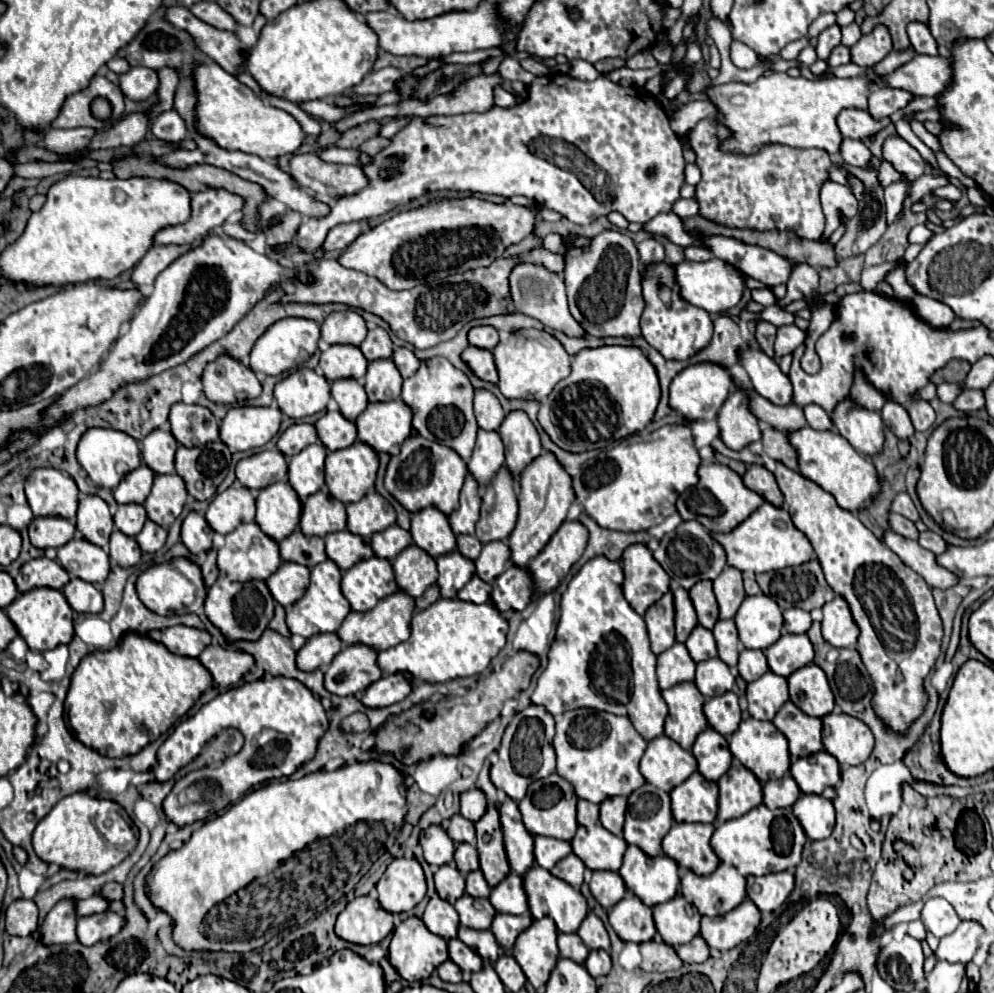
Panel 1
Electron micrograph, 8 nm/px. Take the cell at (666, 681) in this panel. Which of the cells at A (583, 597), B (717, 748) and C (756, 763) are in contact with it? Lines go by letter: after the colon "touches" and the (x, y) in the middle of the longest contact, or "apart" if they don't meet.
A: touches (655, 673)
B: apart
C: apart

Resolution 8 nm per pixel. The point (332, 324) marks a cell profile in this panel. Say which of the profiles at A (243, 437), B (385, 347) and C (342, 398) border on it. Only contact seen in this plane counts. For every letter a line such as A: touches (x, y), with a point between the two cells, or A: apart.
A: apart
B: touches (364, 339)
C: apart

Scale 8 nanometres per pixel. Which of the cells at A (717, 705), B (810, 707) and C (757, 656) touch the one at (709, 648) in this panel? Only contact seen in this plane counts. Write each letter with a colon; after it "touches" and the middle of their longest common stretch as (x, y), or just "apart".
A: apart
B: apart
C: apart

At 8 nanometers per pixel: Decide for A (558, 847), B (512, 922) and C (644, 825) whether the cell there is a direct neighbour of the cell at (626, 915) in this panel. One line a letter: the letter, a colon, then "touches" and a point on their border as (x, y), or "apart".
A: apart
B: apart
C: apart

